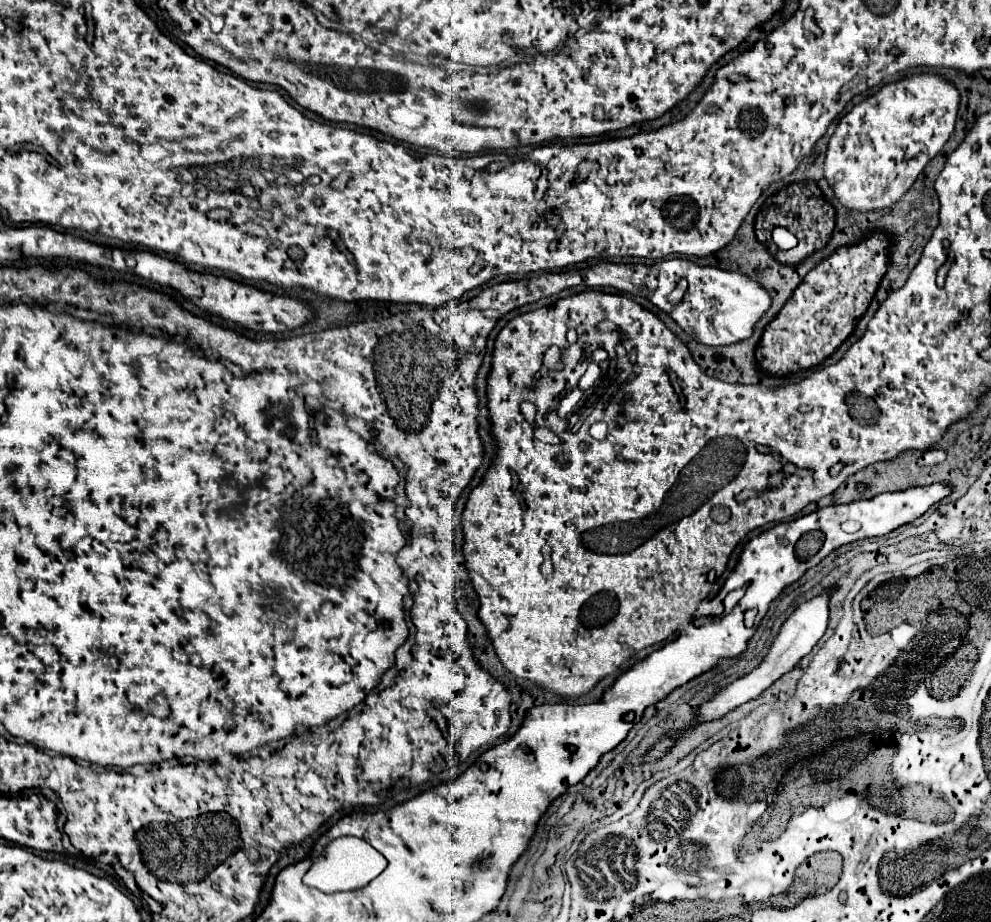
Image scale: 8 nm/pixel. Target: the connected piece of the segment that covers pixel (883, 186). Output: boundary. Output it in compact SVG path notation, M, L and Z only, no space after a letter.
M918 73L888 83L860 101L840 119L826 151L824 173L838 201L856 211L892 207L950 139L958 107L958 89L932 73Z

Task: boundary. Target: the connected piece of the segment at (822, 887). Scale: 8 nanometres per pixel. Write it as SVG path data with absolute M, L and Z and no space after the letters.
M822 851L812 855L796 869L792 893L800 897L820 895L832 889L842 873L842 857L834 851Z

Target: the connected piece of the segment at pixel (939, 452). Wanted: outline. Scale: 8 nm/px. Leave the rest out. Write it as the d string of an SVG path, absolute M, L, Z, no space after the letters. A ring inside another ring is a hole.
M928 449L920 459L918 463L920 465L938 465L946 459L946 451L944 449Z

